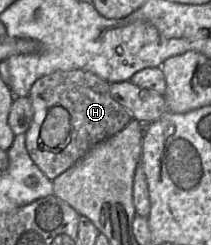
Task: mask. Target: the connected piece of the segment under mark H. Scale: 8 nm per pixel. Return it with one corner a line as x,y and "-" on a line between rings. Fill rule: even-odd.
56,71
39,78
28,97
33,107
33,119
26,132
26,149
32,161
51,181
73,166
91,147
119,133
133,120
131,113
112,98
109,83
88,71
-
52,107
63,107
70,116
69,142
57,154
40,150
37,144
42,123

